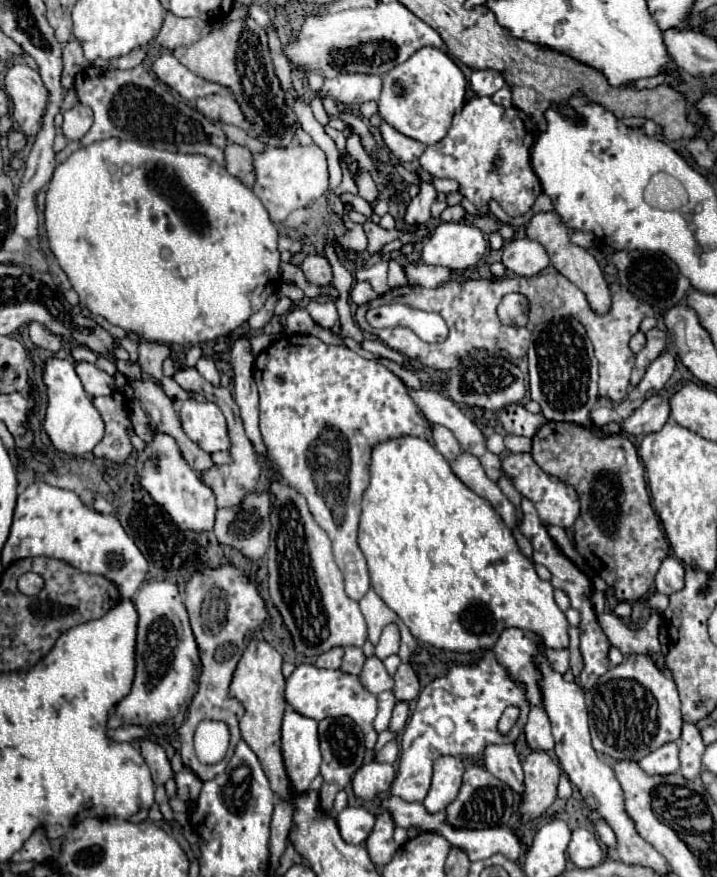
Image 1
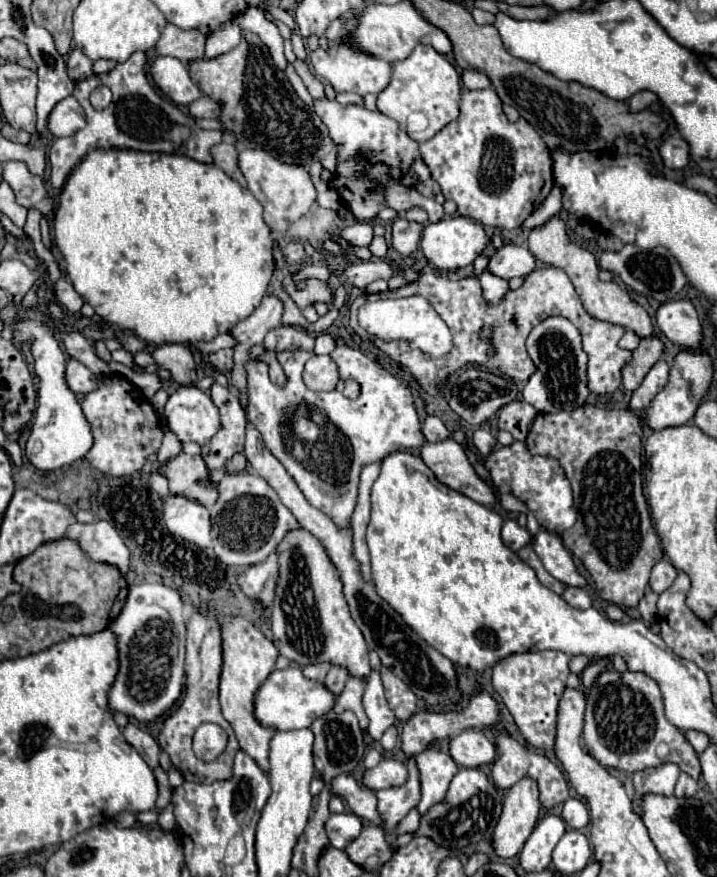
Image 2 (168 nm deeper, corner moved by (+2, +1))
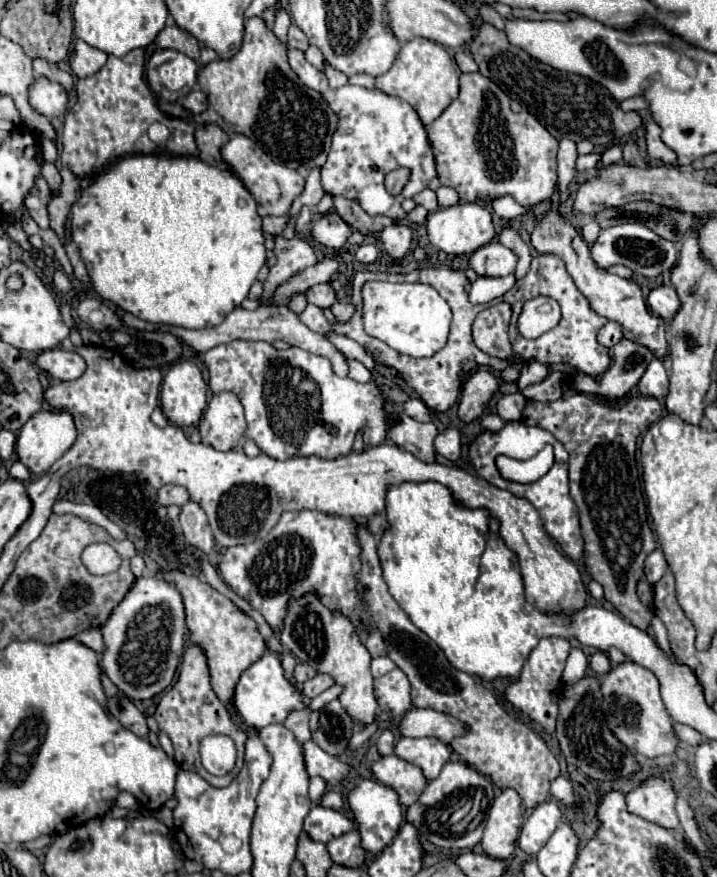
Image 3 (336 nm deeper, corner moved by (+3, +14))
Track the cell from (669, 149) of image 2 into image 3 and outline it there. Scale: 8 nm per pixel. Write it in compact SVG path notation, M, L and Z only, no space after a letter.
M650 120L650 122L646 124L648 154L650 154L652 158L664 162L664 164L676 164L676 152L674 152L672 148L668 148L668 146L662 142L660 134L662 134L662 128L660 128L654 120Z

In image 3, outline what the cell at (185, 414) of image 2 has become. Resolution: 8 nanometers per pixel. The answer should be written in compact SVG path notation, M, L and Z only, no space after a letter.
M176 362L162 380L160 406L176 426L194 426L206 408L208 386L192 362Z

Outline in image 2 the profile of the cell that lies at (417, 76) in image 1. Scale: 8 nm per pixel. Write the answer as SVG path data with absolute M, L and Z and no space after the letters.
M417 45L407 59L393 63L391 83L379 93L377 109L395 119L415 141L423 143L459 117L459 97L461 85L455 67L431 45Z

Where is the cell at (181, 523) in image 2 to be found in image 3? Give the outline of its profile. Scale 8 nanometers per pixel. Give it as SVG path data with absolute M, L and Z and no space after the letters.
M188 500L182 508L180 508L180 516L178 516L178 524L184 532L184 538L200 548L202 552L210 552L214 548L214 536L212 536L212 528L208 524L206 512L202 510L202 506L194 500Z

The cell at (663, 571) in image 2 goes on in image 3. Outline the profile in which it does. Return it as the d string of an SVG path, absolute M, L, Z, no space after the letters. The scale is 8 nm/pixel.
M656 548L656 550L646 558L646 568L644 568L646 580L648 580L650 584L656 584L656 582L664 576L666 570L668 570L668 562L666 562L662 550Z

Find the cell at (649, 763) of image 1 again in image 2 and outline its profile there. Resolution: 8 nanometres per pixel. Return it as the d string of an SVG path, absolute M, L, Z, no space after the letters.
M665 763L661 767L651 767L651 769L643 769L637 771L633 777L633 789L635 789L635 811L641 815L641 797L645 797L645 793L653 793L653 795L673 795L677 777L679 777L679 767L673 763Z

